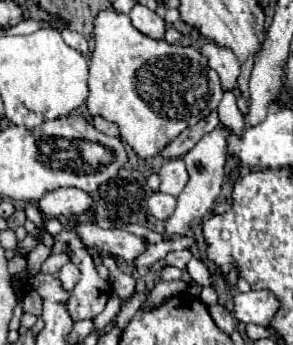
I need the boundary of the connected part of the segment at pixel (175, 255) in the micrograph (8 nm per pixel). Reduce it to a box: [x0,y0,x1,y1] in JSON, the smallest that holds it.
[165,249,191,269]

